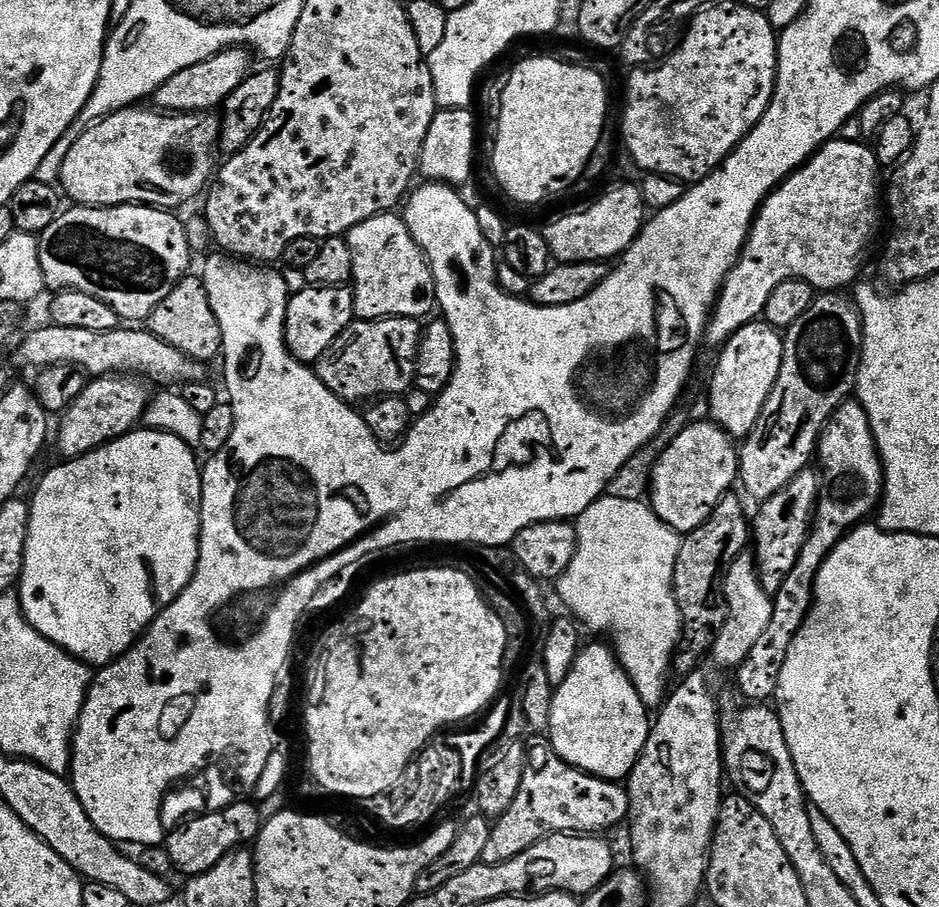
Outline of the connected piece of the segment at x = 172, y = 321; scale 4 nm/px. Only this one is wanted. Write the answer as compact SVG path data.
M189 274L154 306L154 310L146 321L147 331L153 332L166 346L174 346L174 350L182 350L182 354L193 356L201 362L209 362L221 355L222 326L218 326L218 318L214 318L214 309L210 306L210 298L206 294L206 286L199 275Z

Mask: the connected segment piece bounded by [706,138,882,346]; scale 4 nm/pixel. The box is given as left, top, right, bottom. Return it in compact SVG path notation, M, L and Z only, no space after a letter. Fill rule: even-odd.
M841 138L828 141L811 156L794 174L790 174L777 188L764 199L760 213L752 224L746 246L732 267L728 281L720 290L716 307L706 333L707 343L715 346L727 344L743 324L761 319L764 307L774 294L774 286L782 286L787 280L805 280L810 286L824 294L844 290L847 284L857 283L856 275L868 260L868 251L880 232L882 220L882 165L876 159L875 151L861 141L848 141Z

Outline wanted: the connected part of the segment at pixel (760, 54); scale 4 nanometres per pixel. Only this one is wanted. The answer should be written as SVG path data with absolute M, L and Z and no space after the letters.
M720 2L713 3L712 7L704 9L702 12L696 13L695 16L691 17L690 23L687 25L688 33L684 36L684 41L681 42L680 45L676 48L676 53L673 54L672 57L669 58L668 61L665 62L661 68L644 68L648 66L640 66L635 69L636 72L632 77L628 80L628 101L624 104L624 144L628 147L628 152L632 155L632 160L637 164L638 167L644 168L643 171L645 173L649 172L657 172L658 174L662 174L663 176L669 176L670 178L674 178L675 180L683 180L685 182L695 182L698 180L705 180L715 168L719 168L721 164L723 164L726 157L735 150L740 143L746 138L746 134L750 134L750 130L754 130L754 126L757 122L762 118L762 114L766 114L766 110L770 106L770 102L772 101L772 95L774 94L774 90L776 89L776 46L778 43L778 32L777 29L772 27L771 22L768 20L767 15L761 9L758 8L747 8L746 6L742 6L738 2L732 2L732 4L720 4Z

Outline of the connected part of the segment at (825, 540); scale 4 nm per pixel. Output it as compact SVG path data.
M849 398L842 406L836 408L836 413L829 418L826 426L820 435L818 445L818 464L822 469L822 484L820 496L816 500L816 514L812 521L812 529L802 546L802 554L798 554L798 562L794 562L794 570L782 582L780 589L774 593L772 601L772 617L770 626L766 626L762 638L750 650L746 656L746 662L742 662L739 668L735 669L736 684L740 687L740 692L748 702L768 702L775 697L778 690L778 678L782 678L782 666L786 666L786 654L790 646L794 646L794 638L798 630L806 622L806 618L812 609L812 598L816 590L816 575L822 566L822 562L838 546L838 542L843 536L848 535L853 528L863 525L868 515L875 513L880 507L880 501L884 498L884 464L880 461L880 451L876 445L876 439L870 426L870 418L866 410L855 399Z

